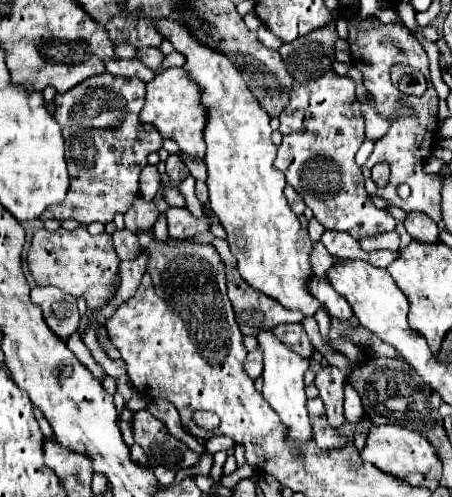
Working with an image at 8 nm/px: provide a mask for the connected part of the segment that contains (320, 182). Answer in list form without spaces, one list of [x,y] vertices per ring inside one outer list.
[[[324,73],[318,81],[294,83],[288,107],[280,113],[280,133],[282,143],[278,147],[278,157],[274,167],[286,175],[286,181],[304,197],[306,205],[314,211],[314,217],[326,227],[336,231],[346,231],[354,239],[370,237],[376,233],[392,231],[396,227],[394,217],[378,209],[364,189],[362,169],[354,163],[354,155],[364,141],[364,119],[360,113],[360,103],[354,95],[354,83],[348,77],[336,73]]]

